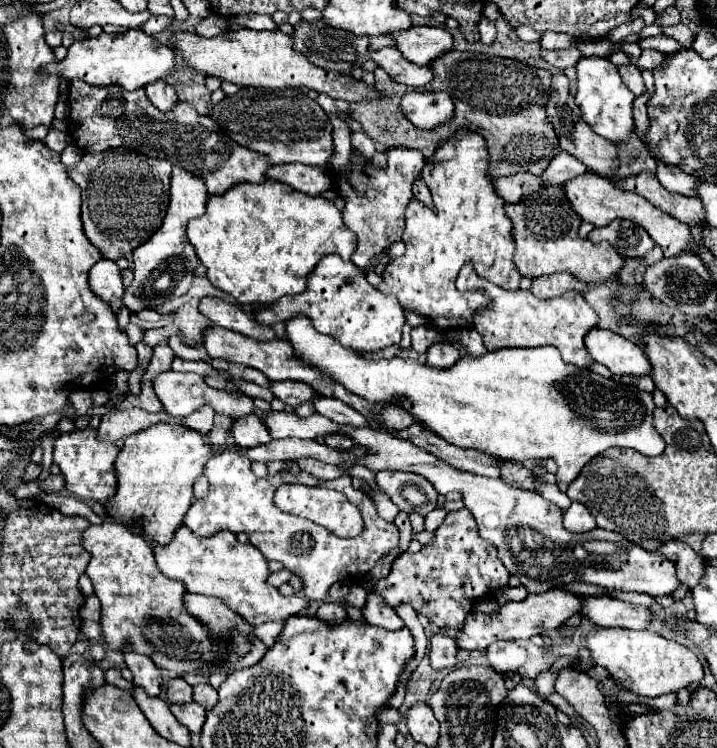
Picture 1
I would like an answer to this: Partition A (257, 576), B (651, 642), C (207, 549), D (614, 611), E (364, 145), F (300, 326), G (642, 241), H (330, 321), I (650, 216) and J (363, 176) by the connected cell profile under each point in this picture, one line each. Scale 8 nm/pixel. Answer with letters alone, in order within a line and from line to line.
A C
B
D
E
F
G
H
I
J

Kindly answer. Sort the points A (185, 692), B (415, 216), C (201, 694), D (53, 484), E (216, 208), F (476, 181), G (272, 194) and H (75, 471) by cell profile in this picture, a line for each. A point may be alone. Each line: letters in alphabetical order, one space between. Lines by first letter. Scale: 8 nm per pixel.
A
B F
C
D
E G
H

